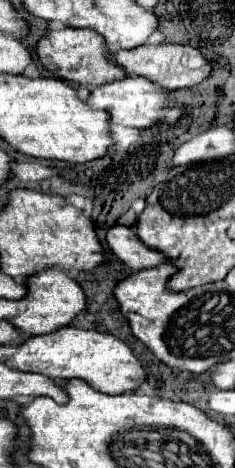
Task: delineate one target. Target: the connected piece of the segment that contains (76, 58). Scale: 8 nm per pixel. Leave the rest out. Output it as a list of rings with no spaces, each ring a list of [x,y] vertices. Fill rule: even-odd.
[[[76,28],[48,30],[44,38],[38,40],[36,54],[42,66],[64,82],[74,82],[80,86],[96,88],[106,82],[124,78],[124,70],[110,60],[110,52],[104,46],[104,40],[94,30],[76,30]]]

